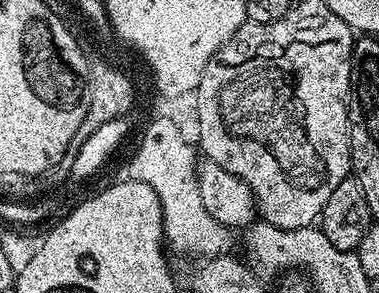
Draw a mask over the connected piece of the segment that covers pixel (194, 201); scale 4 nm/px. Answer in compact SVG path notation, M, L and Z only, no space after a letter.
M167 127L151 129L147 135L143 152L128 161L129 178L140 181L144 185L152 185L156 189L156 197L160 197L162 206L162 232L167 244L170 243L178 251L190 255L193 251L202 253L218 253L226 243L227 228L218 224L204 209L204 201L200 201L198 176L196 174L196 147L184 137L178 138L177 132Z

